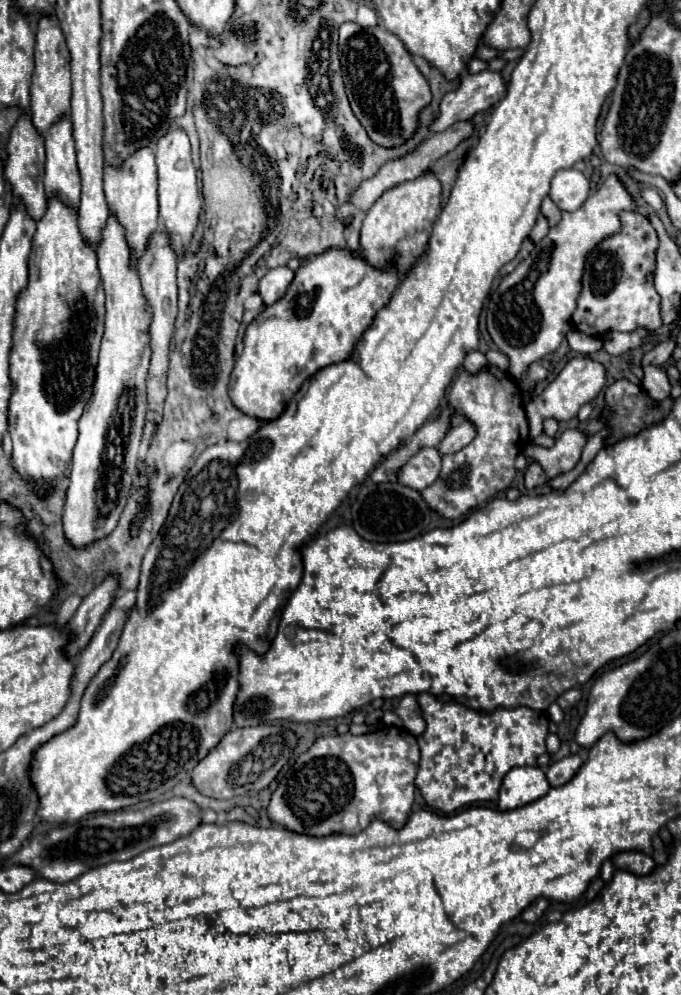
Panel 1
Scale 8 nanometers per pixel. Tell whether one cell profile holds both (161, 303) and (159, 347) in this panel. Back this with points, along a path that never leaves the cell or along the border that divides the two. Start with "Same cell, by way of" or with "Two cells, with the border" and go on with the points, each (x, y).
Same cell, by way of (159, 325)

